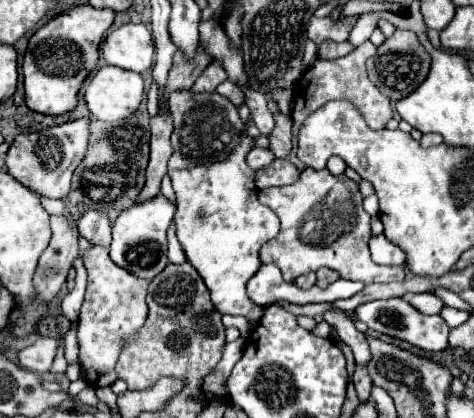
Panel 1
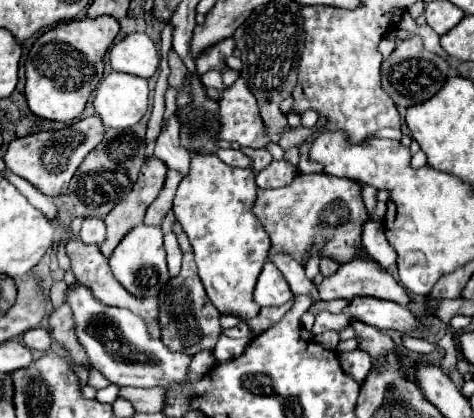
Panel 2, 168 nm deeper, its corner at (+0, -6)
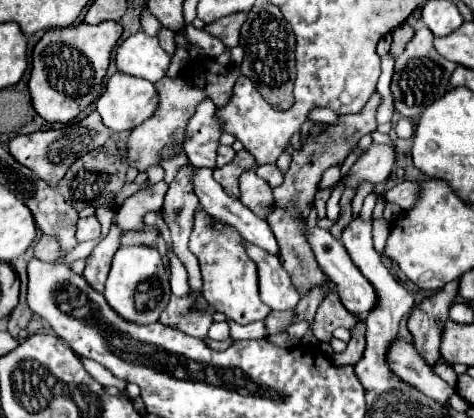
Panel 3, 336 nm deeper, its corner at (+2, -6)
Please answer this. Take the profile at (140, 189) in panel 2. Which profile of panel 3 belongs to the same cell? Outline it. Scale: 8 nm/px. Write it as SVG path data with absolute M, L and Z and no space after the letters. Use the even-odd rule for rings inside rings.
M111 224L109 234L87 256L87 266L85 266L83 278L97 292L103 292L103 288L105 288L105 280L107 280L107 274L109 274L109 268L111 268L113 254L121 246L121 236L123 236L123 230L117 224Z

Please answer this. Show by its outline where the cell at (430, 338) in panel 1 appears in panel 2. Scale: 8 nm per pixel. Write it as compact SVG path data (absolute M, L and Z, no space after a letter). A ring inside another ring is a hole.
M357 296L349 300L347 312L365 324L371 324L379 330L399 330L403 334L409 334L409 330L417 328L415 316L391 300L381 300L373 296Z

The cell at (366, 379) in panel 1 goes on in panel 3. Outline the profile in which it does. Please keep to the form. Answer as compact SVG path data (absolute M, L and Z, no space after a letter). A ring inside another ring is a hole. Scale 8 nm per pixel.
M359 320L357 328L351 330L351 342L347 344L347 350L341 352L341 354L335 352L335 354L331 356L331 360L333 360L337 366L345 366L345 364L355 366L357 360L361 360L363 350L365 350L365 322Z

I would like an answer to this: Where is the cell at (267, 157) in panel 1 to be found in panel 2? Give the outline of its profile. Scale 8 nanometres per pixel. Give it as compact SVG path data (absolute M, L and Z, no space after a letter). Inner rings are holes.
M219 148L215 152L225 164L229 166L239 166L239 168L251 168L251 160L241 152L241 150L233 150L233 148Z

